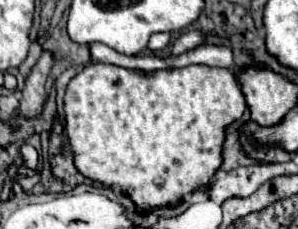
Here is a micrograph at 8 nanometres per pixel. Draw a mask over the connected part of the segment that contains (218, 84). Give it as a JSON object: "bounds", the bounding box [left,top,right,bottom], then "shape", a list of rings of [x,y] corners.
{"bounds":[65,64,245,210],"shape":[[[89,64],[85,66],[67,86],[65,92],[65,122],[67,122],[67,136],[75,154],[75,166],[77,170],[95,180],[101,182],[105,186],[121,186],[125,194],[129,194],[129,198],[137,204],[139,210],[147,210],[147,208],[155,208],[155,206],[175,206],[181,202],[181,198],[197,188],[207,186],[209,178],[215,174],[215,170],[221,164],[221,146],[223,146],[223,134],[225,128],[229,124],[233,124],[235,120],[239,120],[245,112],[245,98],[239,90],[237,78],[231,70],[227,68],[209,68],[209,66],[187,66],[187,68],[175,68],[175,70],[157,70],[151,74],[139,74],[135,70],[127,70],[127,68],[119,68],[113,64]]]}

